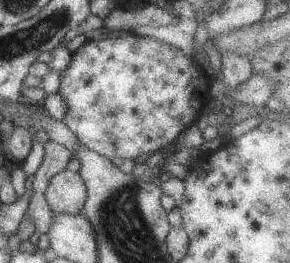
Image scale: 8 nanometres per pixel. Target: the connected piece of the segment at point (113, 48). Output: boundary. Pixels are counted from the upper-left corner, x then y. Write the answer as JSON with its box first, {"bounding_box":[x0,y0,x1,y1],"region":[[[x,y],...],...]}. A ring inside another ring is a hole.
{"bounding_box":[59,31,212,160],"region":[[[125,31],[117,38],[117,35],[105,40],[88,40],[75,52],[72,52],[71,62],[65,70],[60,73],[61,86],[59,87],[59,96],[63,98],[67,111],[63,118],[64,124],[75,134],[80,144],[83,144],[89,150],[96,154],[105,156],[107,159],[115,160],[133,160],[143,156],[143,154],[153,154],[156,150],[175,144],[179,136],[183,135],[191,126],[193,126],[201,117],[203,111],[206,111],[208,103],[211,101],[210,89],[212,87],[212,76],[206,73],[198,62],[193,62],[185,52],[179,52],[177,48],[159,42],[155,38],[136,35],[135,33]]]}

